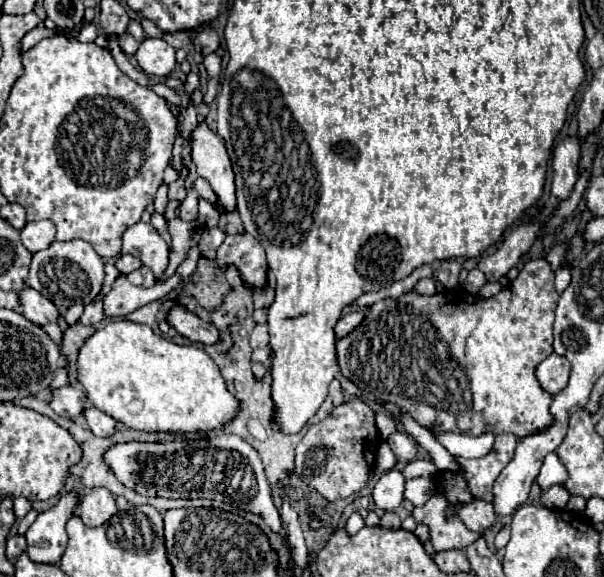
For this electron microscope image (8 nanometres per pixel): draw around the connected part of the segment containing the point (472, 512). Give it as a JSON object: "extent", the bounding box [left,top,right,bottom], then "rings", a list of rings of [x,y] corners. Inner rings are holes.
{"extent":[458,499,496,533],"rings":[[[472,499],[468,503],[462,503],[458,507],[458,517],[462,519],[462,523],[476,533],[482,533],[484,529],[492,527],[496,521],[496,513],[492,503],[484,503],[482,499]]]}

